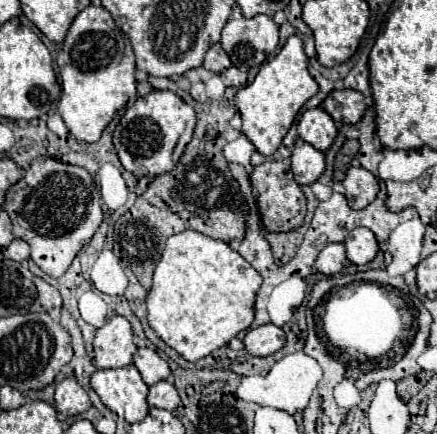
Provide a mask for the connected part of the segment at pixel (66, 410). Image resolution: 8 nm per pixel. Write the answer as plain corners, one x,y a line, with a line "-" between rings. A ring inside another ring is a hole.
65,378
55,388
55,408
63,416
77,416
91,408
91,400
75,378

